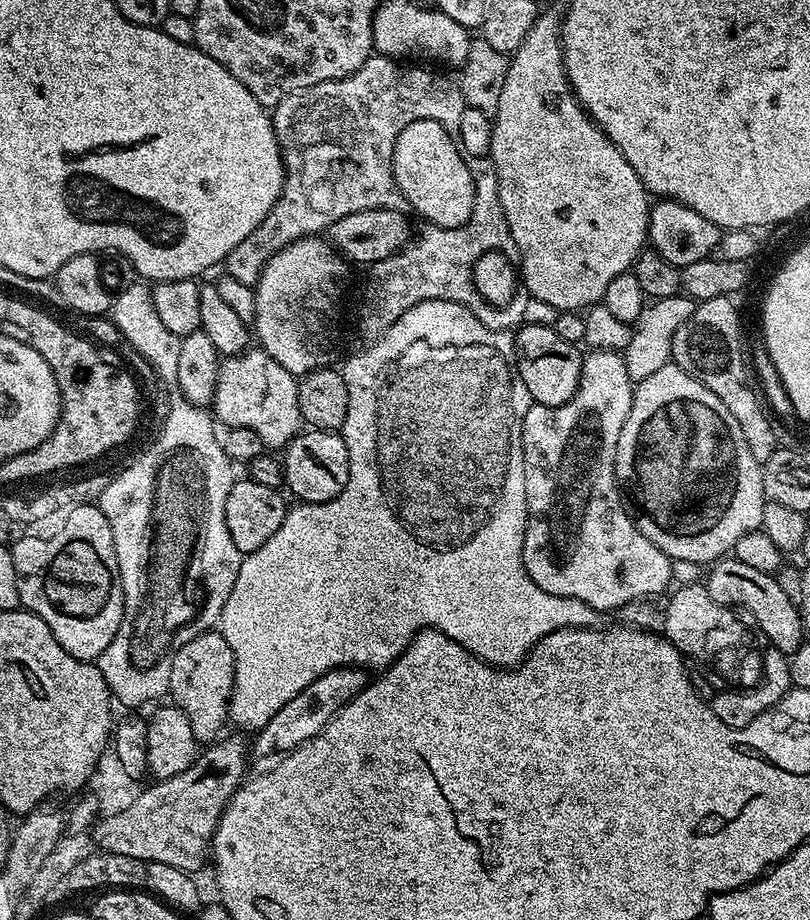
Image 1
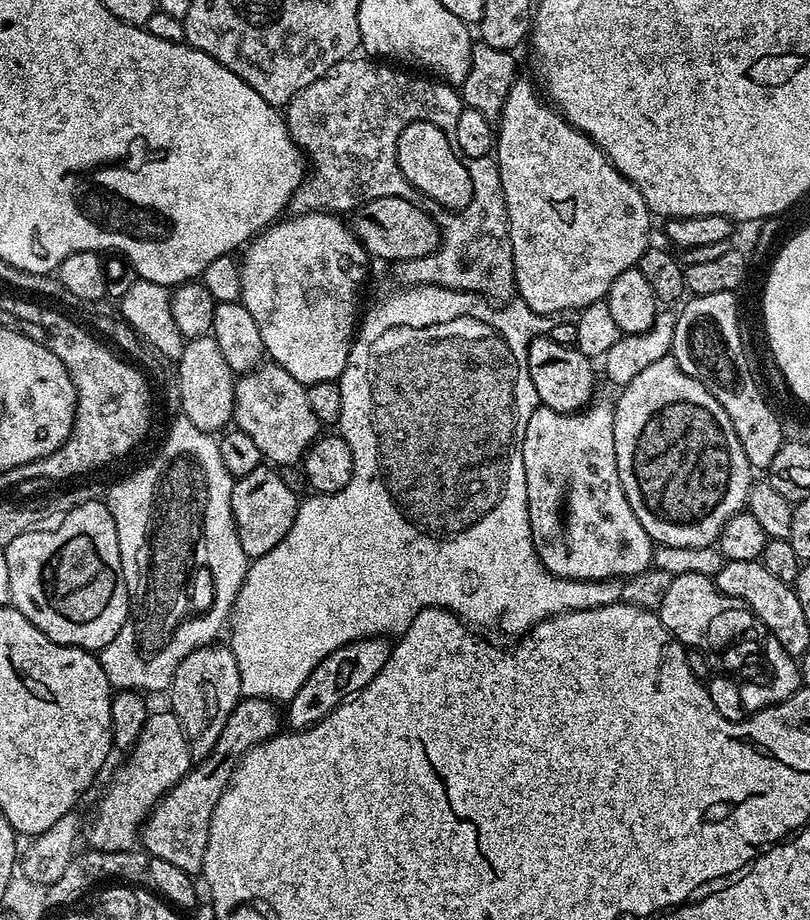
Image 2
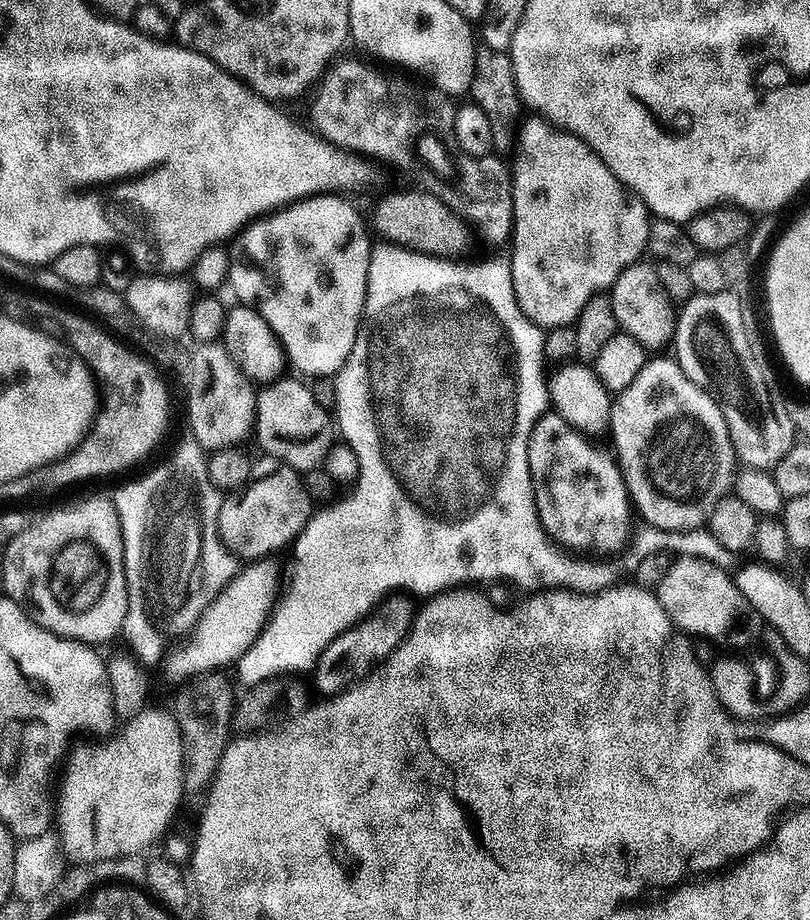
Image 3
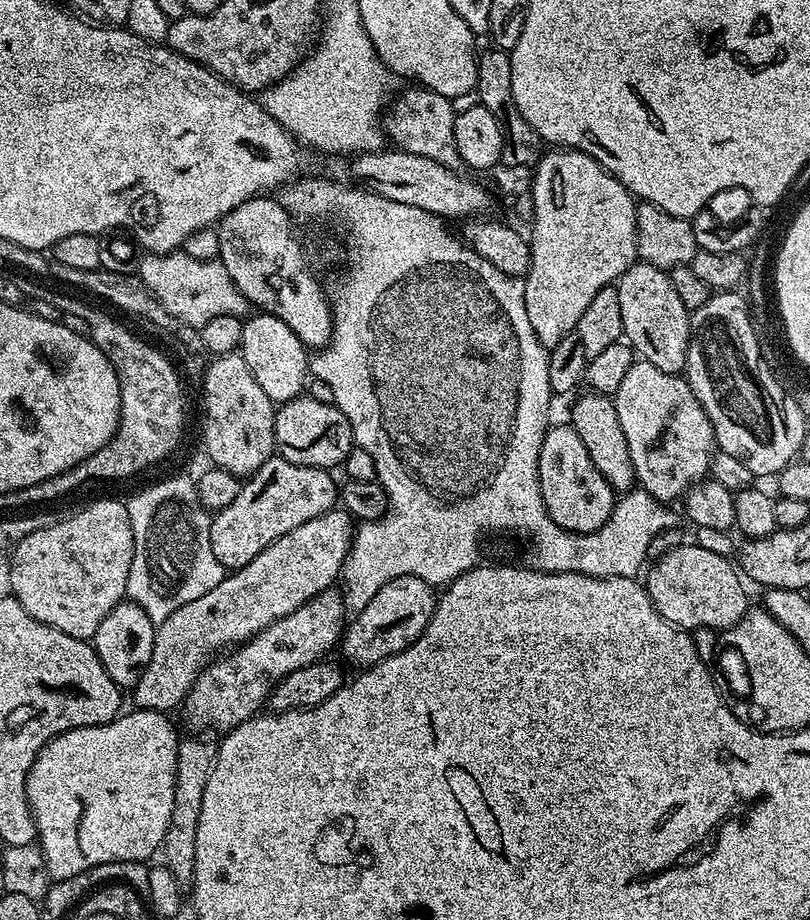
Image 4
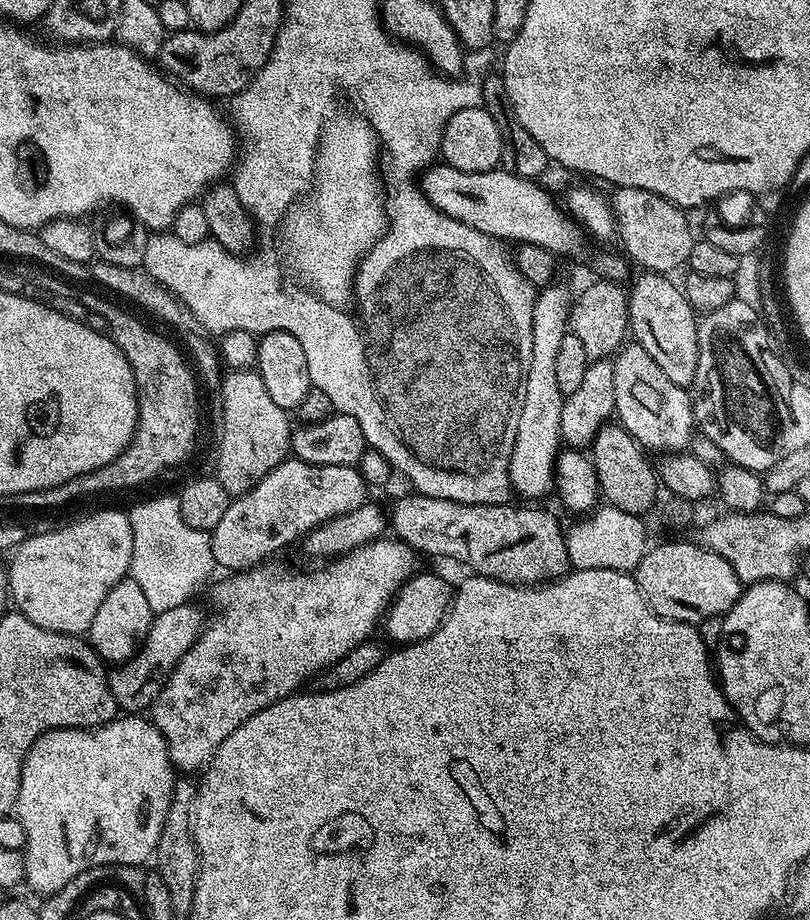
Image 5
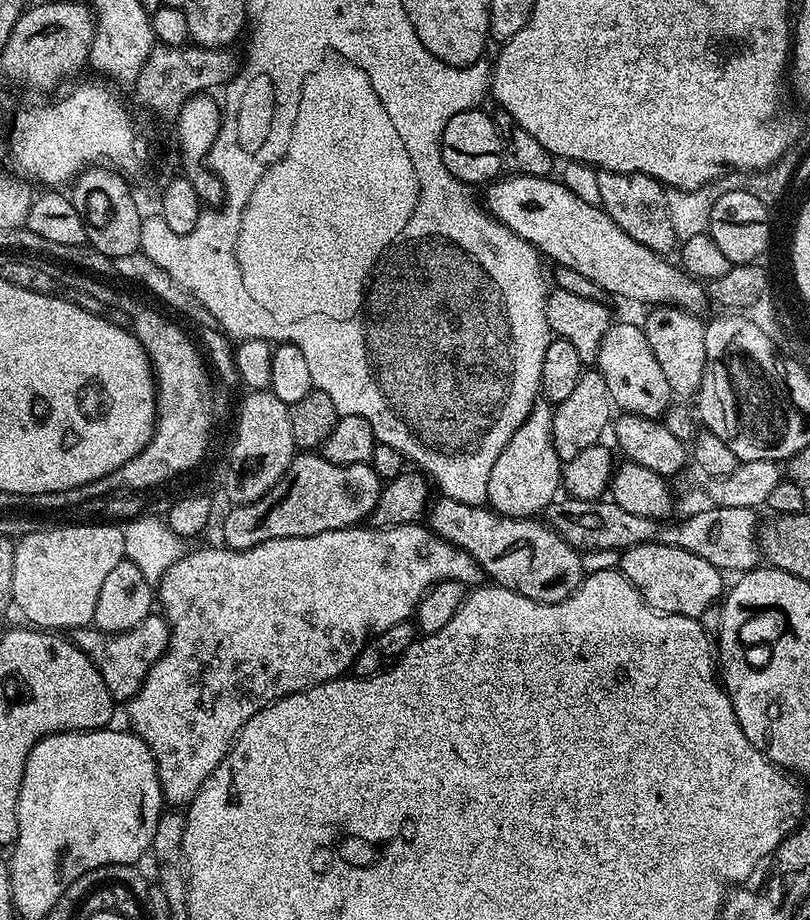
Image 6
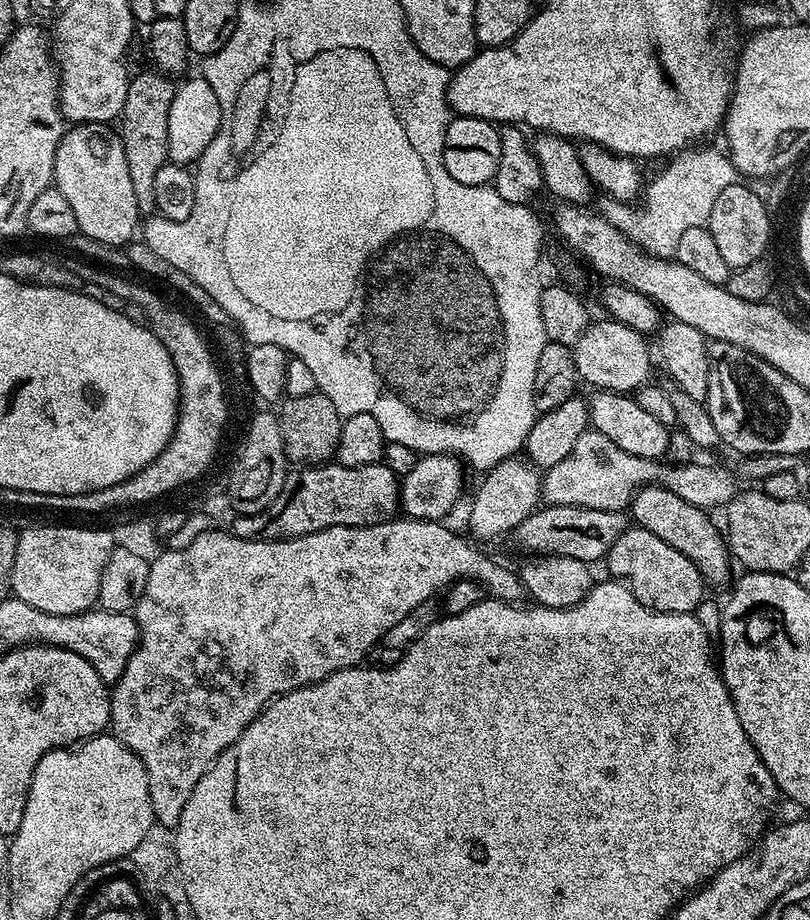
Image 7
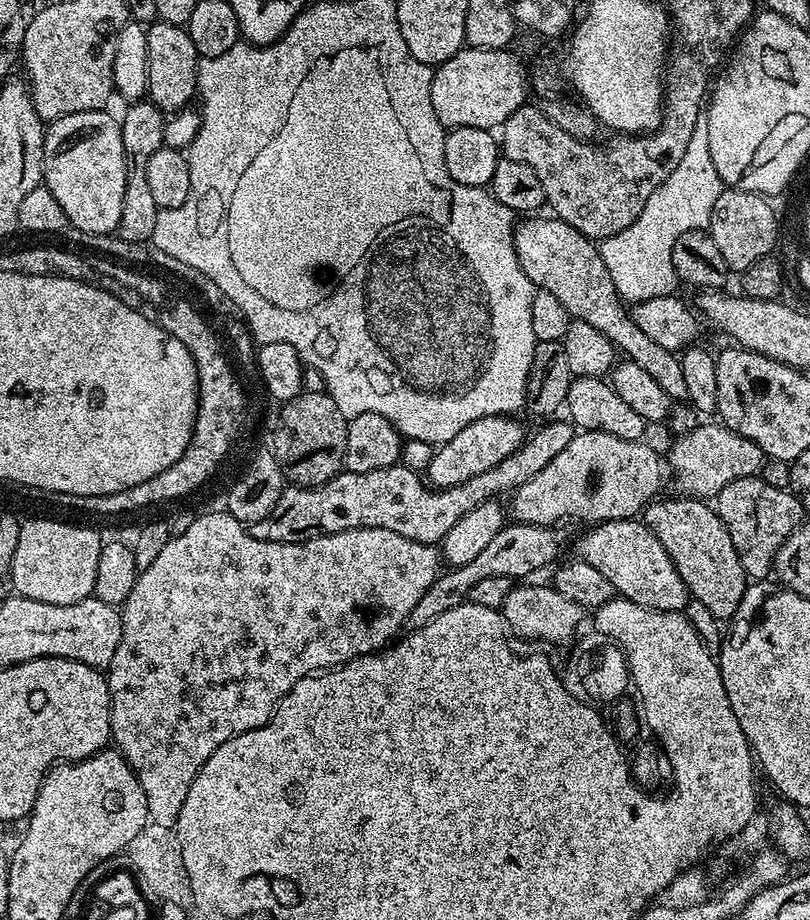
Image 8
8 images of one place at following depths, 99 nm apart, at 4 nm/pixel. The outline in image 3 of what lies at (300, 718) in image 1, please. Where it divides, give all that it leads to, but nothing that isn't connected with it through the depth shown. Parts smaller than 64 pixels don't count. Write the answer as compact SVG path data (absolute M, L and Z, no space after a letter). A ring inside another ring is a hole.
M392 594L383 599L376 607L364 616L356 624L350 626L344 633L338 634L336 638L324 650L321 651L320 658L315 664L314 675L316 674L316 688L321 693L321 697L336 696L340 692L345 692L347 688L357 684L359 680L370 675L372 669L385 660L392 651L406 638L406 634L412 628L412 619L418 611L417 605L412 605L413 601L404 594Z

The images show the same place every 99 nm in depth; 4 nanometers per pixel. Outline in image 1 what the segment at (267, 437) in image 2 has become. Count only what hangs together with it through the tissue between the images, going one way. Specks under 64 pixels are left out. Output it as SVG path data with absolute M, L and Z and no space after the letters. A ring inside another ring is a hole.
M252 346L239 356L227 357L219 365L217 386L210 403L215 419L225 429L246 426L262 438L265 449L283 450L305 427L298 410L298 380L259 347Z

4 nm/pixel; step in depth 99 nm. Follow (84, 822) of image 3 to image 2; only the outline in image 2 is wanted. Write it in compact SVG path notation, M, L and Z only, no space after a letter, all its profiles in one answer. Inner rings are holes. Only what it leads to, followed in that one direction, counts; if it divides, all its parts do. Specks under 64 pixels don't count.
M170 710L153 711L149 715L138 742L127 756L128 761L109 782L108 789L92 816L92 825L88 828L89 849L98 852L135 849L144 821L152 813L154 805L188 774L188 769L194 764L182 726Z

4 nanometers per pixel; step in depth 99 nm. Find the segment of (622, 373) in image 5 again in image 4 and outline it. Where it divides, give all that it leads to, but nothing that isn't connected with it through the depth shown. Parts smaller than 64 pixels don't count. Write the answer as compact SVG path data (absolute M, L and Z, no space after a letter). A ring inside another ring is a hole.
M637 359L626 370L614 399L626 446L630 446L636 482L645 492L661 502L679 501L688 489L709 475L716 435L706 410L702 410L683 375L663 372L658 366Z

